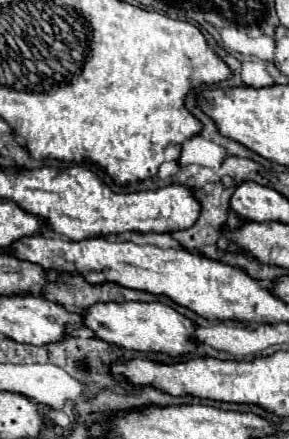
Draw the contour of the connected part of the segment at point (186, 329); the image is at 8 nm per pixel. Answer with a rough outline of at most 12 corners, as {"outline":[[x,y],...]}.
{"outline":[[164,303],[84,311],[94,337],[172,357],[196,347],[194,323]]}

